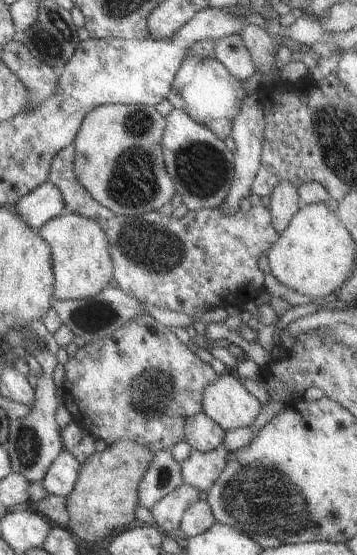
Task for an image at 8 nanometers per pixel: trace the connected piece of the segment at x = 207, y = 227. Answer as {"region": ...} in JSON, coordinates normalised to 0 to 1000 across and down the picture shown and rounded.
{"region":[[[202,258],[160,270],[140,290],[132,324],[165,342],[176,357],[171,386],[213,384],[255,393],[289,414],[311,468],[311,499],[347,530],[454,559],[487,559],[532,571],[566,571],[563,551],[571,548],[585,550],[594,564],[605,551],[622,551],[625,541],[639,537],[650,541],[650,533],[717,535],[737,521],[737,494],[723,485],[717,468],[742,458],[782,423],[762,411],[759,389],[745,373],[706,369],[689,382],[664,377],[641,387],[622,387],[602,375],[549,377],[521,380],[504,395],[457,389],[443,380],[406,382],[373,391],[328,387],[294,371],[277,369],[230,333],[221,333],[204,312],[204,285]]]}

